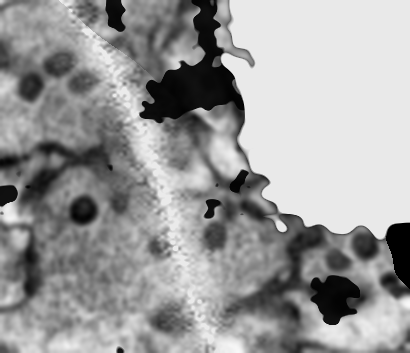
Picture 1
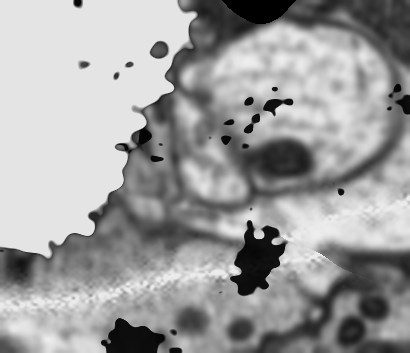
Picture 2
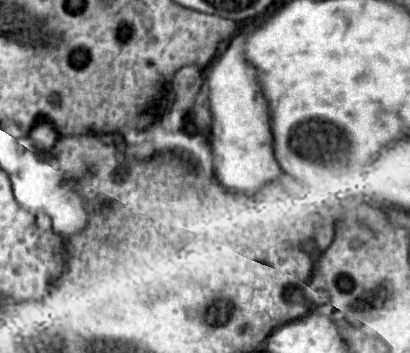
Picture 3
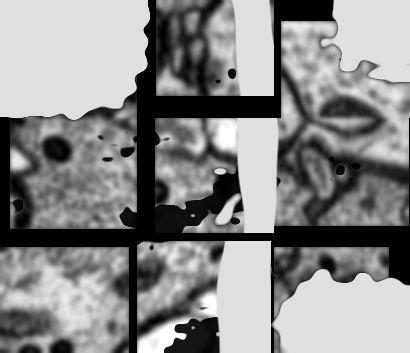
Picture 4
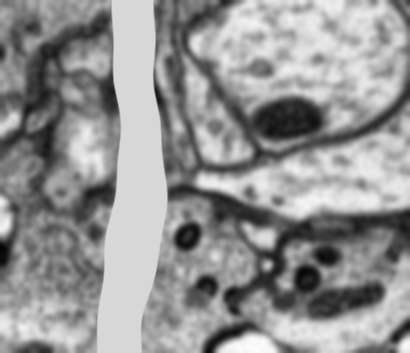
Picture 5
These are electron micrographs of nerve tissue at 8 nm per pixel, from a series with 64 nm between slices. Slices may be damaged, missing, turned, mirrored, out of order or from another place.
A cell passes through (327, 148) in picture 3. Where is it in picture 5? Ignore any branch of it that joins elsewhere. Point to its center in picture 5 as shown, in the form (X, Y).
(309, 60)

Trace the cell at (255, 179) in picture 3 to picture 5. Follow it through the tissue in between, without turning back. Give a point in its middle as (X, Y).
(218, 137)

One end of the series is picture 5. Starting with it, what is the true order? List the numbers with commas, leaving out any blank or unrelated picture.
5, 2, 1, 4, 3

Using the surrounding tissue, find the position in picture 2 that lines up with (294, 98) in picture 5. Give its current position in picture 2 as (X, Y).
(284, 138)

